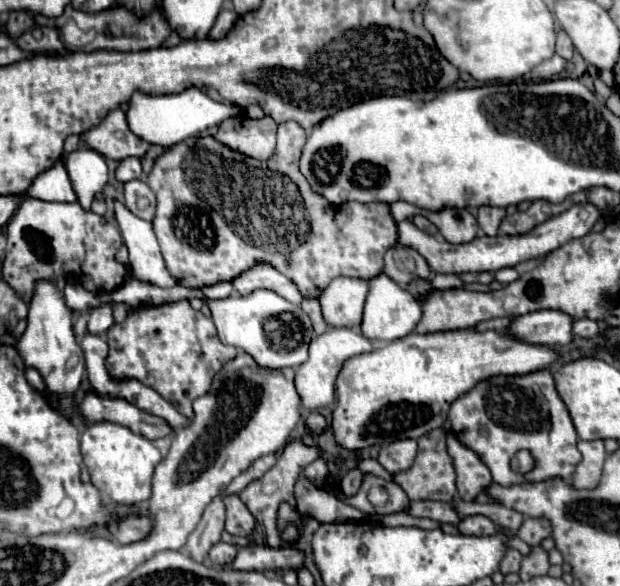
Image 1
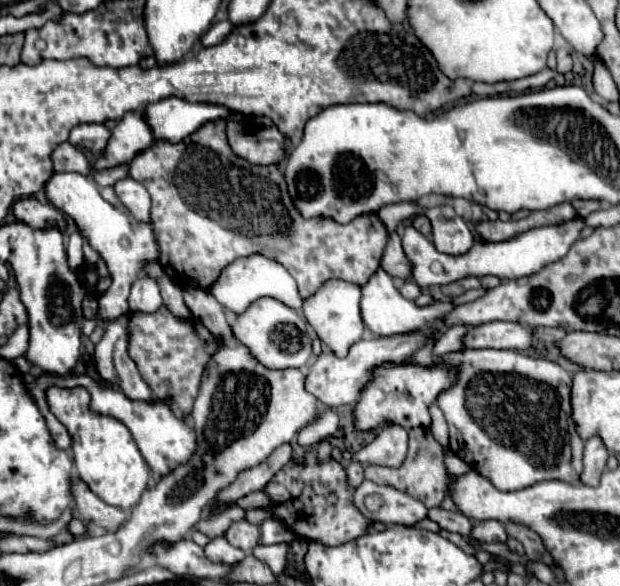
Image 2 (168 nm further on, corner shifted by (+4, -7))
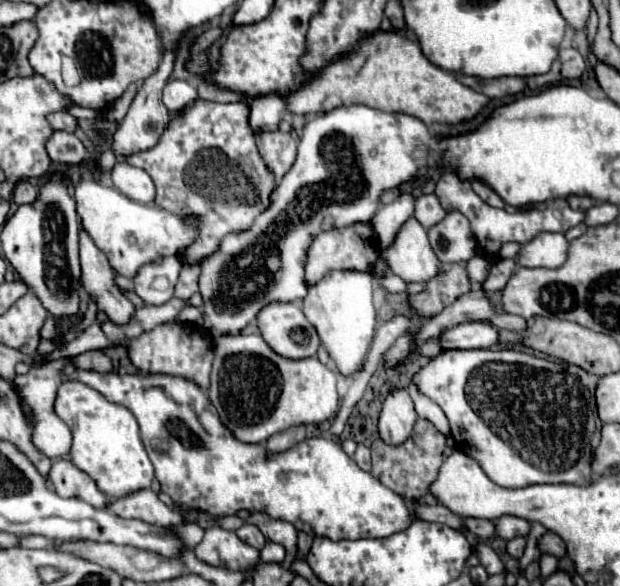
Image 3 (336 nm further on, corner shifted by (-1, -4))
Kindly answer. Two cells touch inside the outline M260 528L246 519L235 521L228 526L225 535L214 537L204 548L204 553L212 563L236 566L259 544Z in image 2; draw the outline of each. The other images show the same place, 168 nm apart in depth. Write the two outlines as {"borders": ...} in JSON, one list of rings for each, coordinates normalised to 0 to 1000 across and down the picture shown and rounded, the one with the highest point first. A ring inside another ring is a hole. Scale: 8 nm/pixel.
{"borders":[[[[389,886],[373,892],[360,916],[365,916],[366,923],[382,937],[390,937],[402,945],[410,933],[416,932],[421,906],[415,896],[402,892],[397,886]]],[[[345,916],[329,935],[329,944],[342,961],[381,966],[398,951],[397,942],[373,930],[365,916]]]]}

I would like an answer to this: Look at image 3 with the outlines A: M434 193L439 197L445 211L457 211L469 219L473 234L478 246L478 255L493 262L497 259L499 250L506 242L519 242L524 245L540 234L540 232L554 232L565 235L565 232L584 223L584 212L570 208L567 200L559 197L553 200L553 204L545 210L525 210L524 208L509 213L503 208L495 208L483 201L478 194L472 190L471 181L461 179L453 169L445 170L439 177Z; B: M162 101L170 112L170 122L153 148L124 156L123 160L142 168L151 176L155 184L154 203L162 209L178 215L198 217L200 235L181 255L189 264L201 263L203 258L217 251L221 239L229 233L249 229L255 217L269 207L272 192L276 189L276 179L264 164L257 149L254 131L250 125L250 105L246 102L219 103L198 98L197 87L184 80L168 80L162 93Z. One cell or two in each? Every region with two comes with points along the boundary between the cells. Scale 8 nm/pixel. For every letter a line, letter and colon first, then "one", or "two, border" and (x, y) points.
A: one
B: two, border (197, 99), (193, 99), (179, 113), (171, 116)

